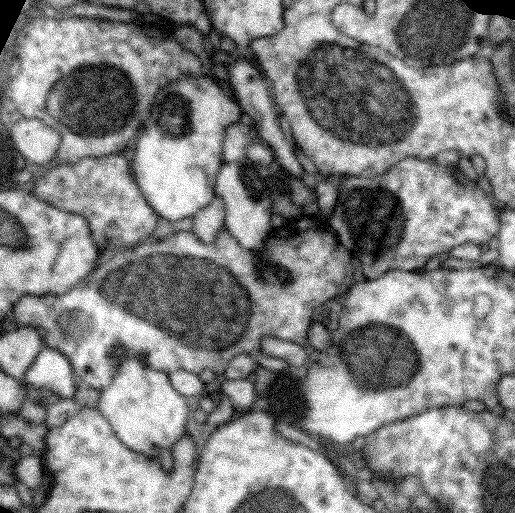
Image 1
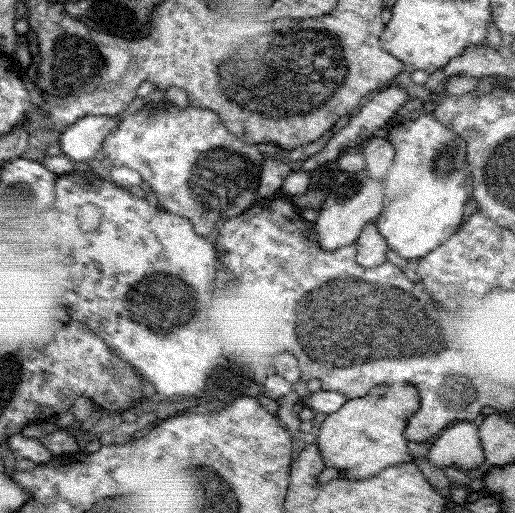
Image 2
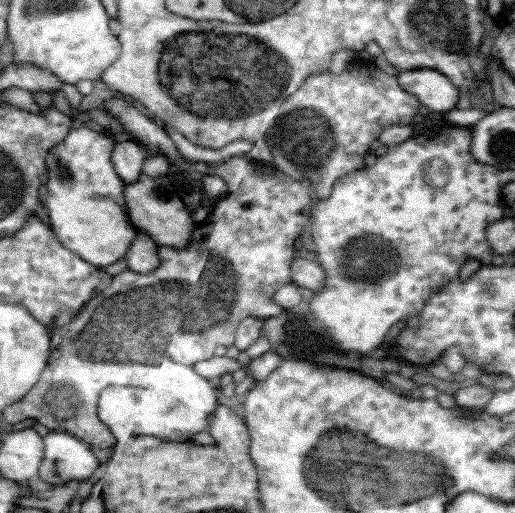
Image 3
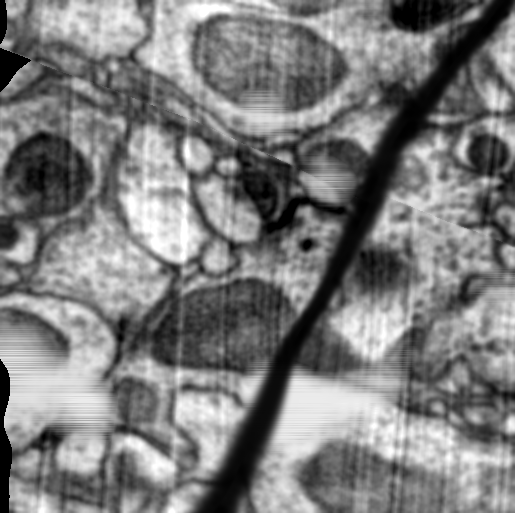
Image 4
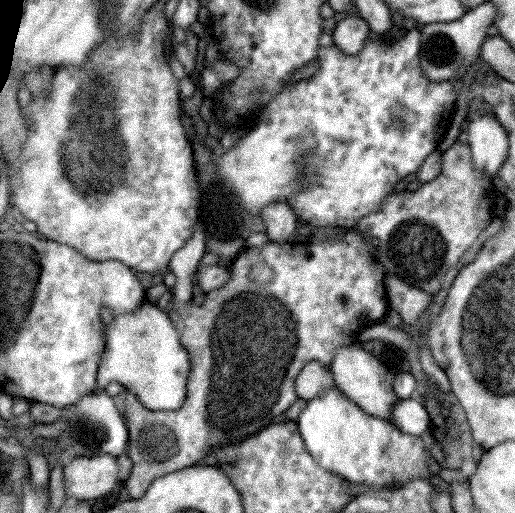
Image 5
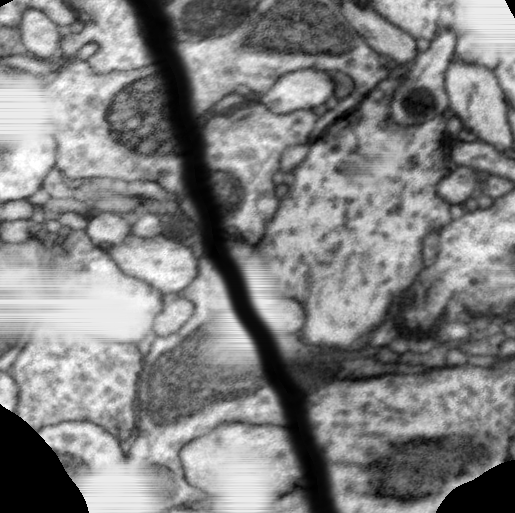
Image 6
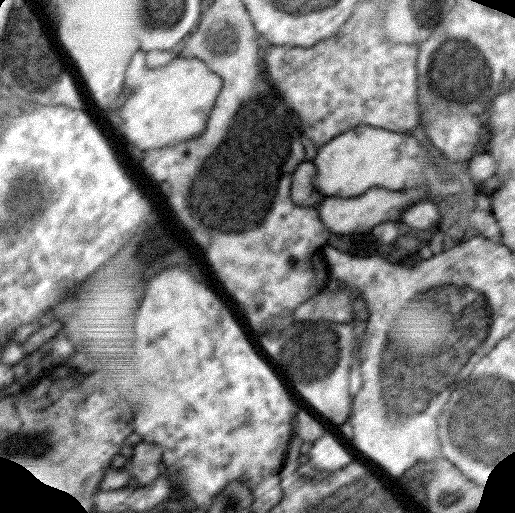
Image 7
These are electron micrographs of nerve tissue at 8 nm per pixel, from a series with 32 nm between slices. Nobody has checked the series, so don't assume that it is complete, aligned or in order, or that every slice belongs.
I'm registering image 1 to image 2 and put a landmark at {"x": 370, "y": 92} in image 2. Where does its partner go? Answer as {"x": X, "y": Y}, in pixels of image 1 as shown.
{"x": 269, "y": 82}

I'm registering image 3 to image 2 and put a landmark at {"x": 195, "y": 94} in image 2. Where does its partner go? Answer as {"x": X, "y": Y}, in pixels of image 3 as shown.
{"x": 324, "y": 54}

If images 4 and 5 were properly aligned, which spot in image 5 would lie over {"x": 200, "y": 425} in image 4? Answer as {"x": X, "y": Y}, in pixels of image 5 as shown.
{"x": 151, "y": 382}

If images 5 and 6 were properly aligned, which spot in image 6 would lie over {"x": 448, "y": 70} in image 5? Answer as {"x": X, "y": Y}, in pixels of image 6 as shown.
{"x": 395, "y": 101}

